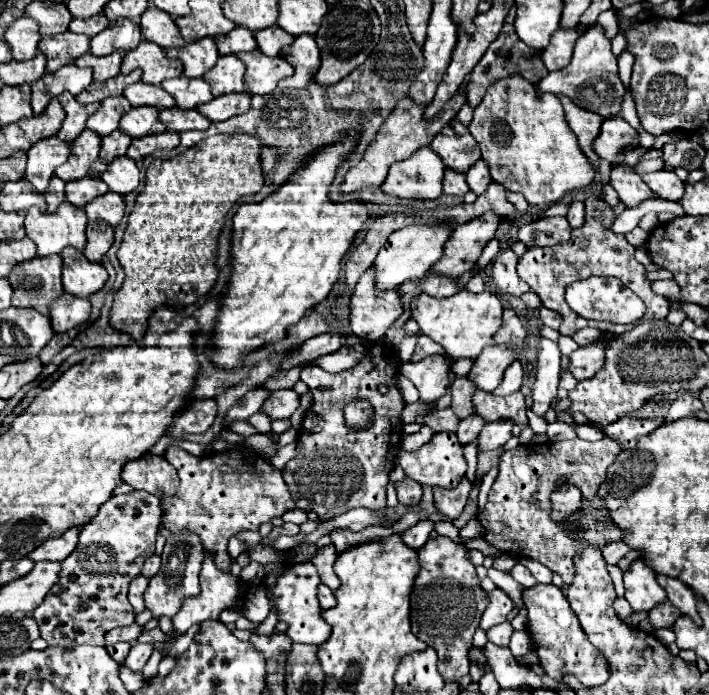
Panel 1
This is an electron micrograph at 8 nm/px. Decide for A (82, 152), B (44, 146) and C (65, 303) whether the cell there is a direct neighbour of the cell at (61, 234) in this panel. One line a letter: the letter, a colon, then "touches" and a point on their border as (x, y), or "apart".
A: touches (60, 178)
B: touches (48, 184)
C: apart

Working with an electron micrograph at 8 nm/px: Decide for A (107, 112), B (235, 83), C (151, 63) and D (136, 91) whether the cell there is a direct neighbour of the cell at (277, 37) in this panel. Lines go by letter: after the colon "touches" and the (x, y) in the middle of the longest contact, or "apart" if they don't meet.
A: apart
B: apart
C: apart
D: apart

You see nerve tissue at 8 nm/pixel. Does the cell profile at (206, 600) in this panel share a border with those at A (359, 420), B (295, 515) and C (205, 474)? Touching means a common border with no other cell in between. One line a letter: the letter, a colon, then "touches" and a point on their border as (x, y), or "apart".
A: apart
B: apart
C: touches (215, 559)

